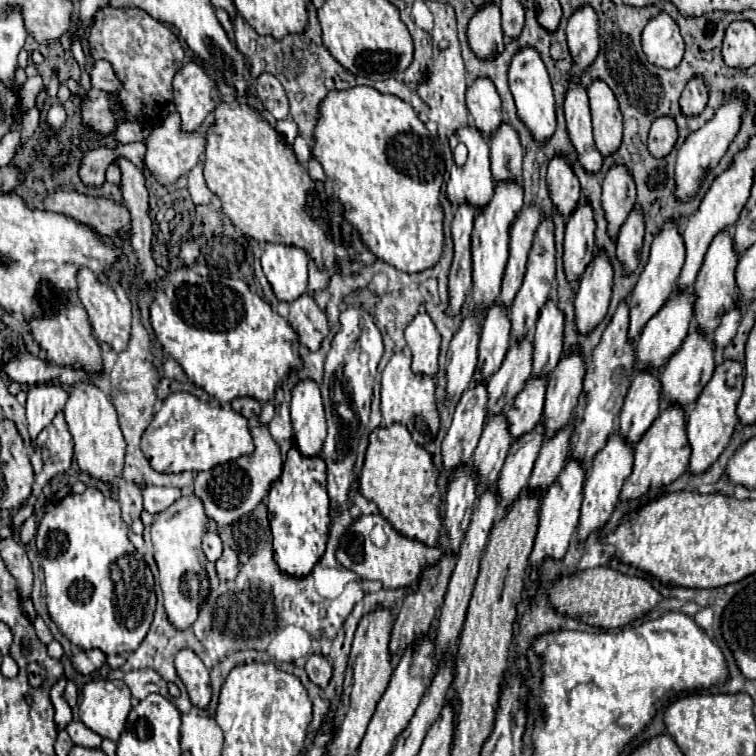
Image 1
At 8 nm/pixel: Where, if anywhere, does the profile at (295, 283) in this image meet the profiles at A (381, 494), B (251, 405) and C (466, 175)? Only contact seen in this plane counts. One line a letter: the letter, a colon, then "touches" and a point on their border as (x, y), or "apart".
A: apart
B: apart
C: apart

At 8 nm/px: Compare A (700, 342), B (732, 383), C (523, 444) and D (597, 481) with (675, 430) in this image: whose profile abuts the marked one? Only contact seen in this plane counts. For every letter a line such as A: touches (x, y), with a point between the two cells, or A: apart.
A: touches (676, 403)
B: touches (687, 438)
C: apart
D: touches (630, 472)

